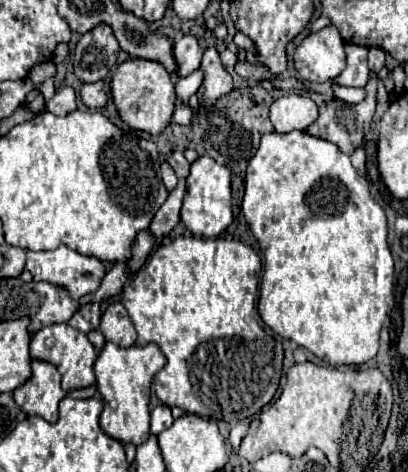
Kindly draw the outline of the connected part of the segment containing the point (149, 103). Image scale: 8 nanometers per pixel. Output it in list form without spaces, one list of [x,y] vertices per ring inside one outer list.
[[[144,58],[126,60],[112,74],[110,92],[122,122],[128,124],[130,128],[144,130],[148,134],[160,134],[172,120],[176,92],[174,92],[172,76],[166,72],[166,68],[160,62],[150,62]]]

